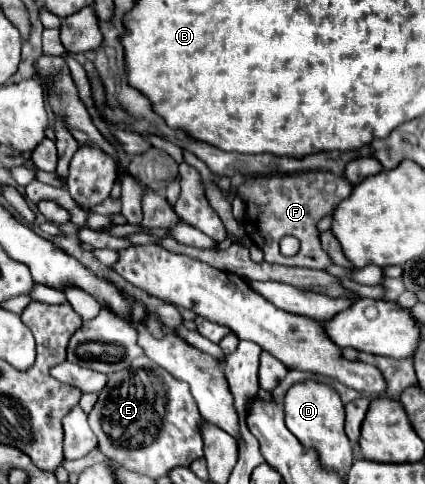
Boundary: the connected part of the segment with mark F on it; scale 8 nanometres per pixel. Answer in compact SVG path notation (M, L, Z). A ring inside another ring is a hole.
M299 172L299 174L285 174L285 176L255 176L247 178L239 188L237 196L245 202L245 220L243 228L247 236L259 246L265 254L265 260L271 264L283 266L301 266L323 270L325 264L333 264L327 252L321 248L317 222L331 214L335 202L341 202L351 194L353 186L347 178L337 176L333 172ZM283 236L295 236L301 242L301 248L295 256L281 256L279 242Z

